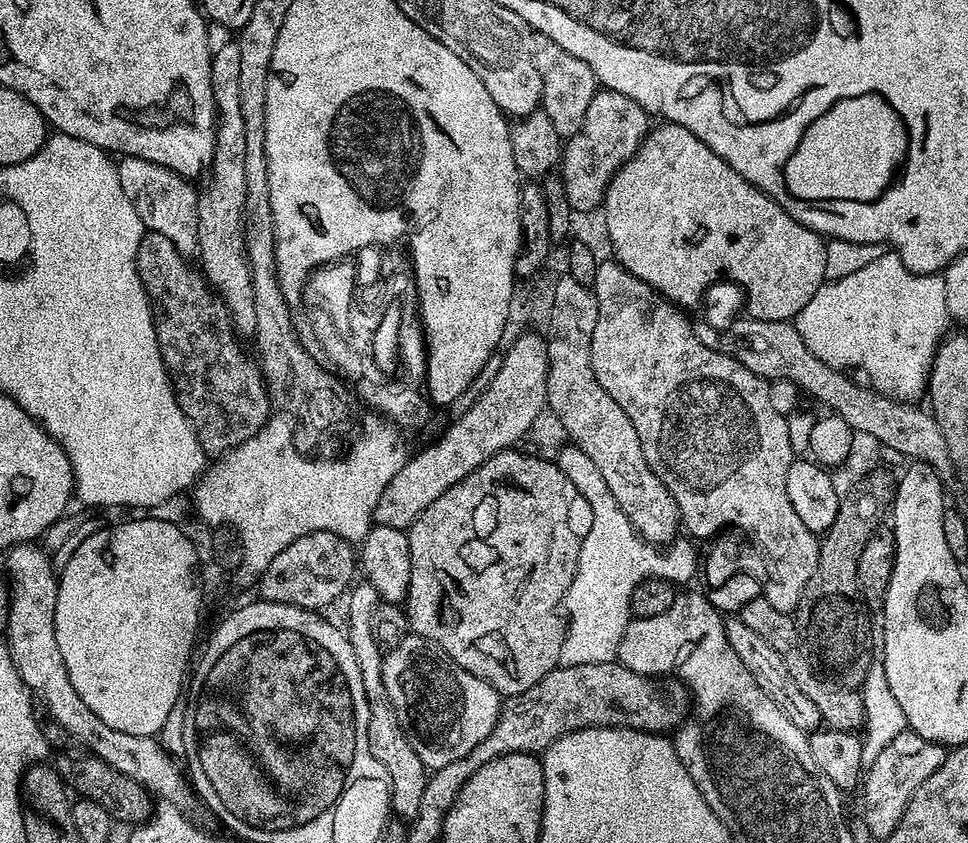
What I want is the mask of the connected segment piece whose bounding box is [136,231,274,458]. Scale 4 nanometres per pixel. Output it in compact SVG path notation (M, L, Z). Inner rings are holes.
M149 231L140 244L136 264L140 267L140 277L144 289L148 291L148 299L154 305L156 337L164 365L172 377L172 387L176 389L178 402L196 431L198 442L205 453L216 458L254 438L254 434L258 434L258 430L262 430L273 415L274 405L261 365L255 355L252 357L250 353L244 352L240 345L241 337L232 321L232 315L228 313L228 307L224 305L224 299L216 295L203 271L195 263L188 264L184 256L187 255L170 237Z

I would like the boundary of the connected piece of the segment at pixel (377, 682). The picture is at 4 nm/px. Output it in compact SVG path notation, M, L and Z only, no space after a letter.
M357 583L346 596L346 601L348 600L346 635L354 650L354 658L358 658L358 670L362 670L362 682L366 686L366 698L370 706L370 746L378 762L386 766L386 774L390 774L392 812L395 815L413 818L422 806L422 796L426 794L430 772L424 767L422 758L418 758L414 746L410 746L410 738L404 733L402 722L386 690L383 678L385 653L382 651L379 638L376 637L376 610L380 607L382 599L373 584L360 583Z

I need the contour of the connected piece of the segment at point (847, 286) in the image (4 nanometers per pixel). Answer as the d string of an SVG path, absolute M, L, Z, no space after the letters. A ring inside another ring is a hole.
M889 250L885 256L878 258L878 262L870 262L870 266L862 266L862 270L854 274L846 274L846 278L821 284L814 298L802 306L794 323L808 349L822 362L826 362L826 366L841 370L861 368L872 379L869 380L871 387L882 395L916 402L925 395L936 348L949 331L944 277L940 274L927 276L921 272L911 272L902 258Z

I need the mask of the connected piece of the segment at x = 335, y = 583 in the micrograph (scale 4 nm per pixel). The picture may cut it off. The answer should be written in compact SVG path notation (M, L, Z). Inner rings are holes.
M311 532L298 538L290 546L286 546L286 550L282 550L282 554L278 554L278 558L274 558L274 562L270 562L270 566L266 566L266 570L260 573L259 595L275 604L289 604L309 610L324 610L327 604L334 603L340 595L341 599L353 587L357 579L355 578L356 572L358 576L358 552L353 541L329 532Z

